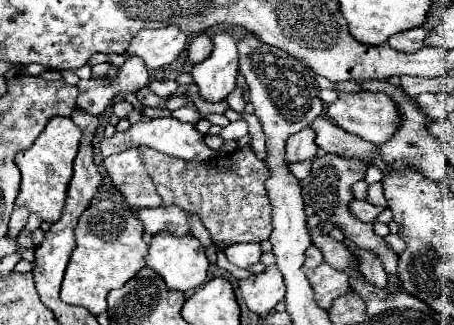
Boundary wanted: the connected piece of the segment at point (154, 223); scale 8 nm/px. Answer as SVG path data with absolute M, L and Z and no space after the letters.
M161 205L161 207L153 207L153 209L139 209L137 217L143 223L145 231L151 235L161 233L161 231L169 231L171 235L177 235L177 237L191 235L191 227L189 227L191 213L177 207L177 205Z

